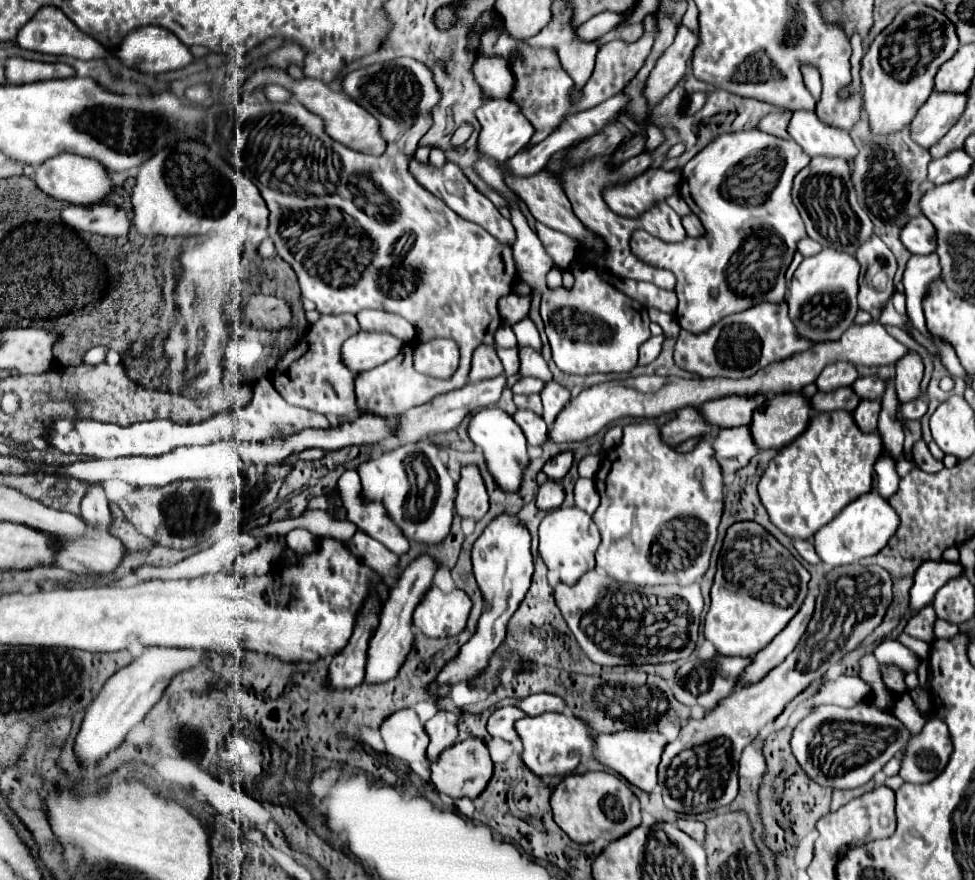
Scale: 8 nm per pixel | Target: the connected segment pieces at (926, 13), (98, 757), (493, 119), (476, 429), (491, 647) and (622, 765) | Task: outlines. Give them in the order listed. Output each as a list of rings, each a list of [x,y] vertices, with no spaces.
[[[911,2],[897,12],[893,22],[873,40],[861,62],[861,82],[865,114],[875,134],[889,134],[911,124],[919,106],[933,92],[933,78],[937,68],[947,62],[959,48],[955,24],[927,8]]]
[[[145,648],[145,652],[139,658],[135,658],[129,666],[115,672],[115,676],[107,680],[99,696],[93,700],[93,704],[85,712],[79,734],[75,736],[73,752],[79,766],[95,768],[109,752],[117,750],[125,742],[131,726],[139,724],[143,716],[149,712],[149,708],[159,700],[169,680],[181,670],[197,666],[201,658],[203,658],[203,652],[197,652],[197,650]]]
[[[507,98],[489,100],[477,110],[477,120],[481,122],[479,152],[495,158],[497,162],[511,158],[530,141],[535,132],[521,108]]]
[[[497,406],[483,408],[483,410],[479,410],[479,412],[475,412],[471,416],[469,438],[473,440],[475,446],[481,446],[483,458],[485,458],[485,466],[487,466],[489,474],[493,476],[495,484],[499,484],[499,488],[503,488],[507,492],[517,492],[521,488],[521,482],[523,482],[521,480],[523,470],[529,466],[529,456],[527,456],[525,434],[515,424],[515,420],[507,412],[497,408]]]
[[[507,514],[495,518],[473,544],[473,572],[489,608],[485,608],[473,638],[467,644],[463,644],[455,660],[447,662],[443,666],[443,672],[439,672],[439,676],[427,686],[427,692],[431,692],[431,696],[435,696],[437,700],[449,696],[455,684],[471,682],[473,678],[477,678],[487,668],[495,650],[503,644],[507,634],[507,624],[513,612],[519,608],[531,584],[533,558],[529,546],[531,546],[531,536],[527,528],[515,516]]]
[[[625,730],[615,734],[597,734],[597,758],[613,768],[617,774],[627,778],[631,784],[639,786],[645,792],[653,792],[657,788],[657,766],[667,746],[667,738],[659,732],[649,730]]]

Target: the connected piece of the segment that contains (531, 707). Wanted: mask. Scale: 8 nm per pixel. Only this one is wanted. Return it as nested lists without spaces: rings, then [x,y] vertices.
[[[531,694],[527,698],[521,700],[519,704],[529,716],[539,716],[543,712],[565,712],[567,706],[565,706],[565,700],[555,696],[555,694]]]

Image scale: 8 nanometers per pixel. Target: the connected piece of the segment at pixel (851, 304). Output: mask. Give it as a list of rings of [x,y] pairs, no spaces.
[[[823,248],[819,254],[805,258],[795,270],[795,276],[787,292],[789,316],[797,326],[797,330],[803,336],[809,336],[813,342],[839,338],[853,324],[853,318],[859,310],[857,278],[859,278],[859,262],[851,254]]]

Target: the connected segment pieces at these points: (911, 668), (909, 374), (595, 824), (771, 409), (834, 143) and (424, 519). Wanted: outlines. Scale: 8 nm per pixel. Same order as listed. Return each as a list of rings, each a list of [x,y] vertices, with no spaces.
[[[883,640],[875,648],[873,654],[875,654],[877,662],[893,664],[893,666],[901,668],[905,674],[915,672],[919,666],[919,656],[913,650],[909,650],[905,644],[901,644],[899,640]]]
[[[911,350],[911,356],[903,356],[903,360],[899,360],[895,370],[897,370],[895,386],[897,386],[899,402],[907,402],[907,400],[919,398],[921,396],[919,384],[923,380],[923,372],[925,372],[921,356]]]
[[[609,772],[563,776],[551,794],[551,808],[559,828],[577,844],[613,842],[641,824],[637,796],[621,776]]]
[[[775,394],[755,410],[751,438],[759,450],[779,450],[807,428],[809,416],[811,404],[803,394]]]
[[[795,110],[787,130],[809,156],[839,156],[853,160],[857,154],[849,134],[841,128],[821,122],[815,110]]]
[[[429,442],[403,444],[385,452],[377,460],[363,462],[357,468],[361,476],[361,498],[365,502],[379,502],[409,542],[439,544],[447,538],[453,522],[455,482],[441,462],[437,446]]]

